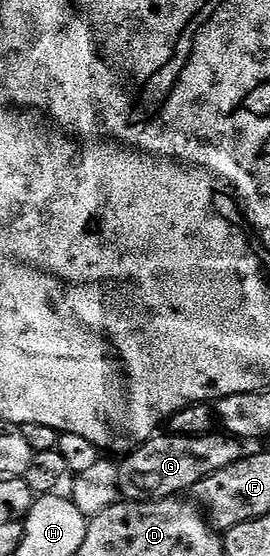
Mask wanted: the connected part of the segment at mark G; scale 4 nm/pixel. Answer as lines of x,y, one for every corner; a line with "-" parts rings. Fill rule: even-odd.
210,433
207,437
196,437
198,435
151,437
121,462
121,496
126,499
137,498
139,494
149,495
154,499
176,497
185,494
185,489
186,492
193,490
194,485
200,483
200,479
216,471
224,471
224,467
236,463
244,456
243,442
239,438
218,433

